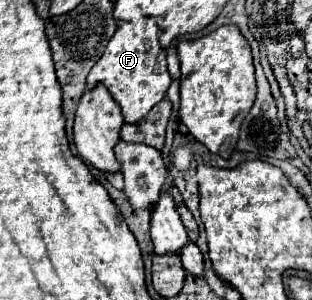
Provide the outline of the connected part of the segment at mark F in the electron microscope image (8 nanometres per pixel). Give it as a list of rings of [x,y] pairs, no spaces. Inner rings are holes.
[[[134,19],[120,23],[104,55],[96,61],[88,75],[88,87],[94,89],[98,83],[102,83],[122,107],[126,123],[138,123],[156,103],[166,97],[166,91],[172,83],[172,77],[166,69],[166,51],[162,49],[158,37],[160,29],[154,19]]]

